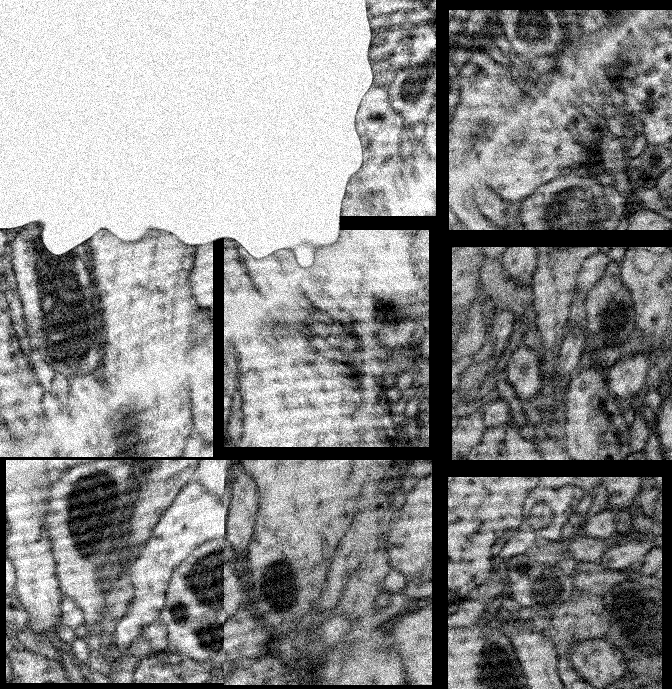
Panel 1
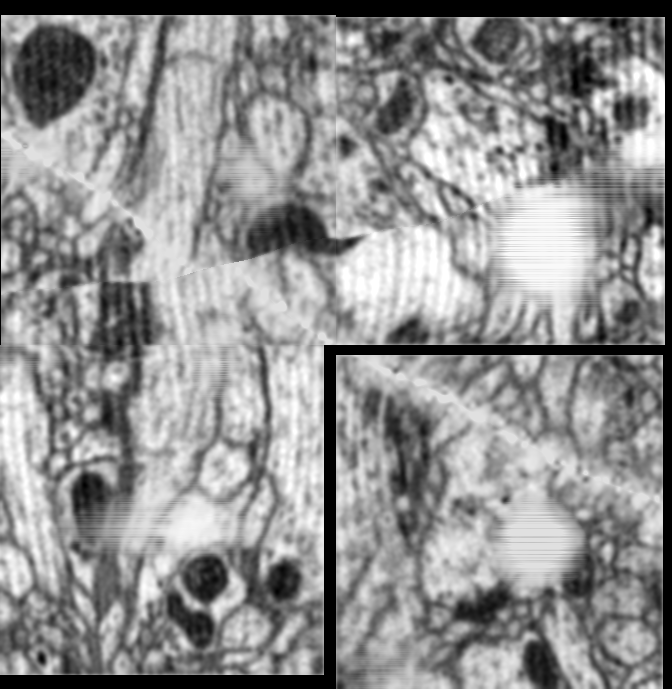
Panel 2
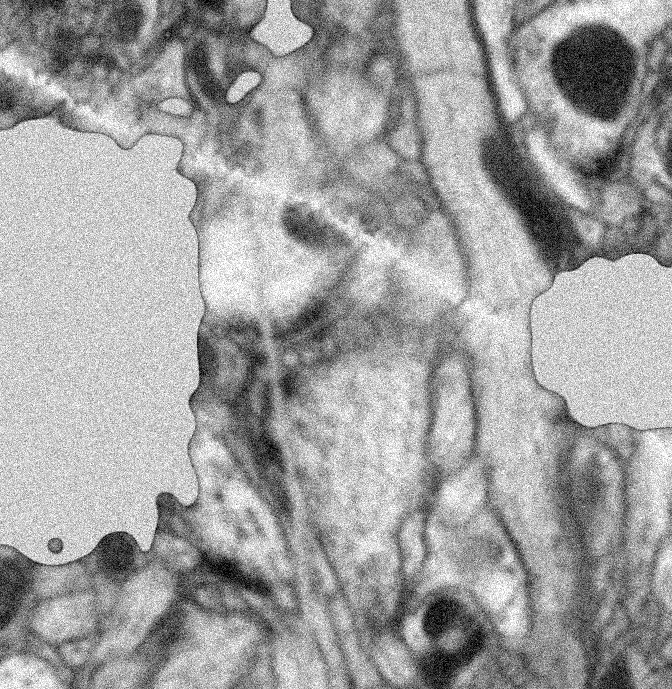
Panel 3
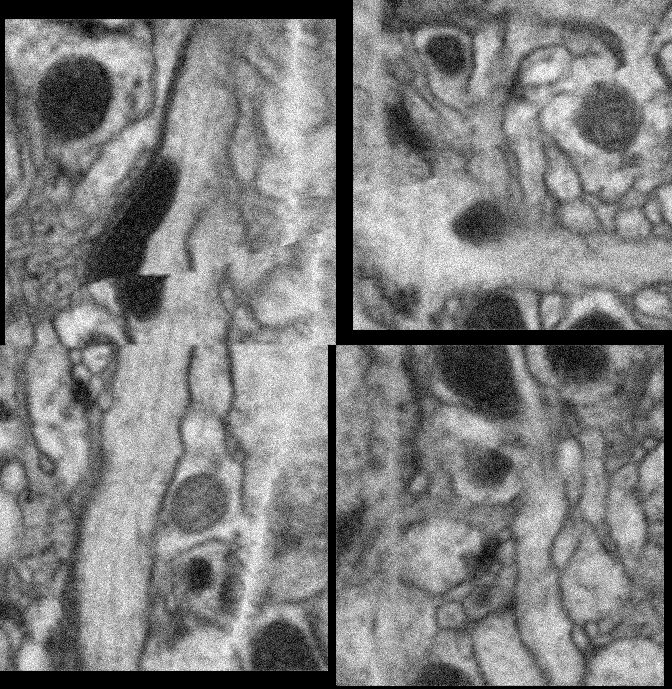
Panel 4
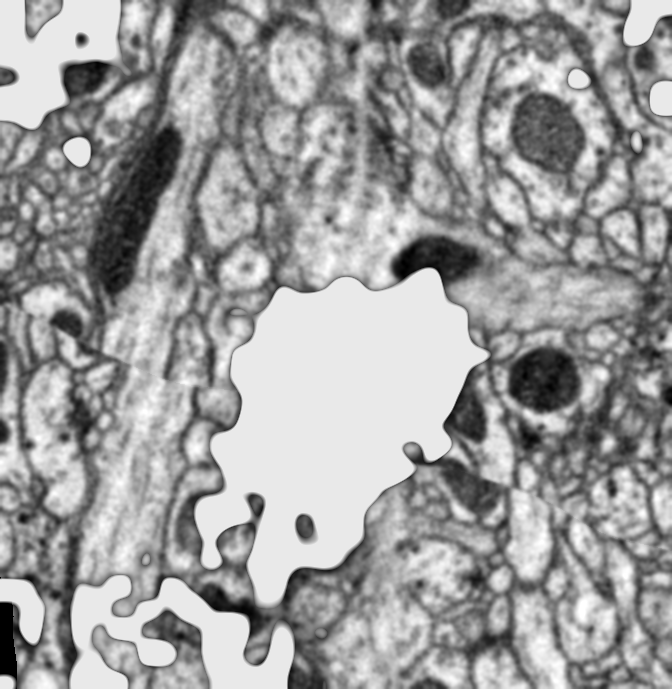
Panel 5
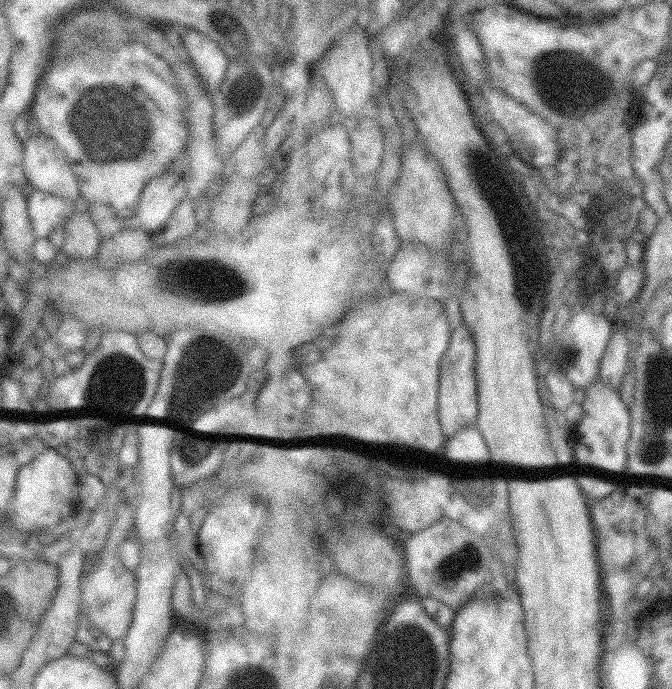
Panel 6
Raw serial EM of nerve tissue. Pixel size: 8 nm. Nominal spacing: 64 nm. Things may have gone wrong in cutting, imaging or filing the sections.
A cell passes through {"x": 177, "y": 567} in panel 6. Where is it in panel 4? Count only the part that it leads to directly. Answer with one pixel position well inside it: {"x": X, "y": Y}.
{"x": 543, "y": 621}

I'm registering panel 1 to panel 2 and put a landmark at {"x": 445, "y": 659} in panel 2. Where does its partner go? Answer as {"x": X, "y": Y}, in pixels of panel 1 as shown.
{"x": 395, "y": 627}

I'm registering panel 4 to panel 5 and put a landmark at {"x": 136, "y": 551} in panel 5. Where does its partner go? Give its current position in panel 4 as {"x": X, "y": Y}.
{"x": 135, "y": 528}

